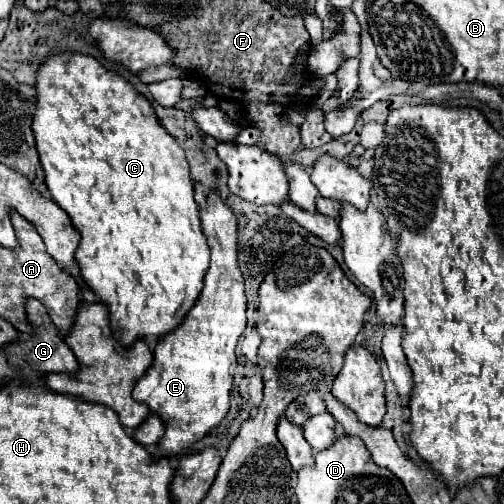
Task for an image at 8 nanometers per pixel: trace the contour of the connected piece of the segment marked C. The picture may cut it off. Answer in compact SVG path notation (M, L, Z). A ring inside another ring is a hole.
M63 52L59 56L49 58L39 68L39 74L37 74L37 110L35 110L35 118L33 118L33 134L35 134L41 166L45 170L45 184L51 192L51 198L69 214L73 226L77 228L77 232L81 236L81 244L77 246L77 266L81 270L85 284L109 308L109 320L111 320L109 326L111 326L115 340L119 344L123 344L123 348L125 348L125 346L133 344L135 340L145 340L149 336L163 338L169 332L173 332L183 322L187 312L193 308L193 304L203 288L203 276L209 268L209 246L207 246L207 240L201 232L199 208L197 208L195 198L193 198L193 180L189 174L189 164L185 160L185 152L181 152L181 146L159 124L149 100L145 100L141 94L137 94L135 88L127 80L123 80L121 76L117 76L111 70L105 70L93 56Z

